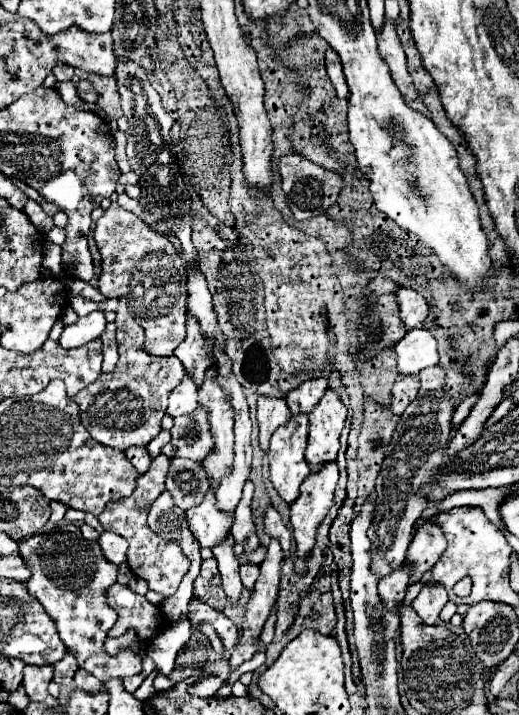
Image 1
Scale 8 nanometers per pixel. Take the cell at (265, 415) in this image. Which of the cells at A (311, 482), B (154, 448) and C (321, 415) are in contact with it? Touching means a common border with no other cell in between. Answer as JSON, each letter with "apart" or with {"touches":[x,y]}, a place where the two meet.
{"A":"apart","B":"apart","C":"apart"}

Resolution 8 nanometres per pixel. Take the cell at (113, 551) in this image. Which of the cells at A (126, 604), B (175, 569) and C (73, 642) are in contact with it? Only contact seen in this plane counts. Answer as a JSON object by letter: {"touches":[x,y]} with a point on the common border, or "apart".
{"A":"apart","B":{"touches":[121,537]},"C":{"touches":[105,557]}}

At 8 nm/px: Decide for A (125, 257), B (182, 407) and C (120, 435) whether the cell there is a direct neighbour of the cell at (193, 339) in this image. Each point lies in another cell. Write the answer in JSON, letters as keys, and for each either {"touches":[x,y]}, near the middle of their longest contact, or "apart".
{"A":{"touches":[185,336]},"B":{"touches":[192,379]},"C":{"touches":[180,361]}}

